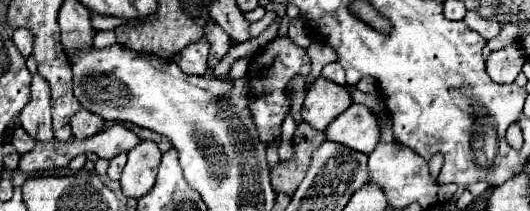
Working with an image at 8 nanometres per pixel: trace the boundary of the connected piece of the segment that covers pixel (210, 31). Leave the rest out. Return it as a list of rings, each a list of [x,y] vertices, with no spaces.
[[[208,22],[208,24],[206,24],[204,36],[206,36],[208,42],[210,42],[208,68],[212,70],[212,68],[214,68],[214,66],[224,58],[224,54],[228,52],[228,48],[230,48],[230,38],[228,38],[226,32],[224,32],[218,24],[214,24],[214,22]]]

